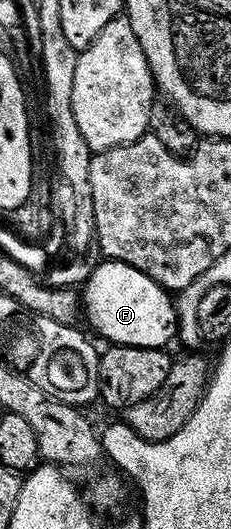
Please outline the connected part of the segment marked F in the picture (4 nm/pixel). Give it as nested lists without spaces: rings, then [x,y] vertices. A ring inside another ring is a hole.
[[[103,260],[92,265],[90,274],[82,283],[81,310],[87,313],[87,322],[103,338],[108,338],[108,343],[117,346],[157,346],[166,347],[170,338],[177,334],[177,319],[175,316],[175,304],[172,295],[163,287],[157,285],[152,278],[145,276],[137,268],[133,268],[124,262],[112,262]]]

